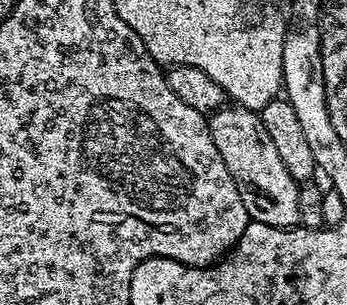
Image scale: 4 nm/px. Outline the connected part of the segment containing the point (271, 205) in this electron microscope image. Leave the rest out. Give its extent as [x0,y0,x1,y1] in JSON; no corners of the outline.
[208,104,300,228]

